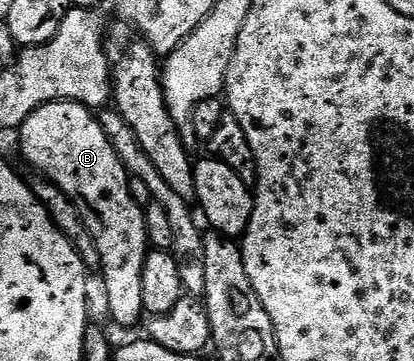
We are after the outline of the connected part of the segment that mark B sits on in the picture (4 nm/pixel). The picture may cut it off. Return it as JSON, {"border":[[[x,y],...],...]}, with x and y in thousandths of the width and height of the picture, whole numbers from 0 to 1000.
{"border":[[[121,283],[89,299],[41,363],[46,404],[65,435],[65,449],[85,471],[104,471],[101,490],[126,504],[196,587],[196,609],[205,609],[205,632],[225,654],[234,676],[234,698],[244,709],[244,767],[249,803],[258,812],[258,859],[268,881],[287,903],[326,903],[348,878],[341,831],[341,753],[350,753],[350,720],[360,673],[355,668],[355,598],[348,573],[321,554],[316,493],[297,463],[297,446],[283,432],[263,377],[249,363],[237,324],[213,296],[191,283]]]}

